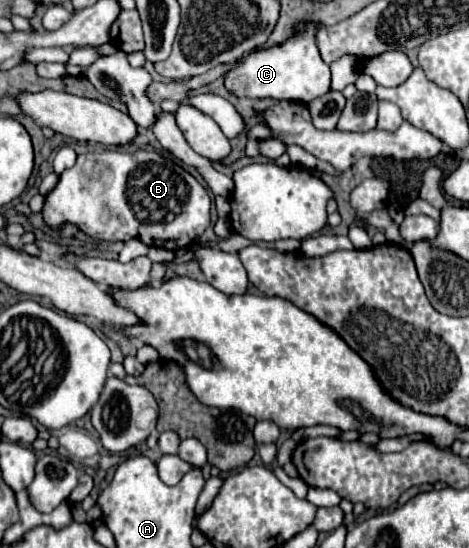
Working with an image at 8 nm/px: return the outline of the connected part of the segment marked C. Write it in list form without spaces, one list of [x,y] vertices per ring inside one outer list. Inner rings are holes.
[[[302,21],[294,27],[294,33],[278,45],[256,49],[246,53],[224,77],[226,89],[236,97],[250,99],[276,99],[276,101],[302,101],[312,99],[330,91],[330,69],[322,61],[316,47],[316,21]]]

